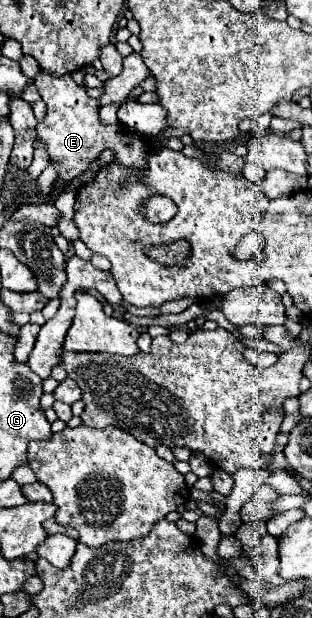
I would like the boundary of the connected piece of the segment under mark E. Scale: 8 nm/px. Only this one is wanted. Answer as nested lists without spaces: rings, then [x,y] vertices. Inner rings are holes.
[[[38,71],[34,85],[46,103],[46,117],[38,125],[38,137],[44,141],[52,161],[58,161],[58,181],[70,183],[80,173],[84,173],[90,163],[100,155],[102,149],[114,149],[116,161],[126,167],[144,167],[144,157],[150,151],[146,137],[132,133],[130,129],[116,125],[102,125],[98,119],[98,99],[90,99],[84,87],[76,85],[70,75],[52,77],[52,73]]]

